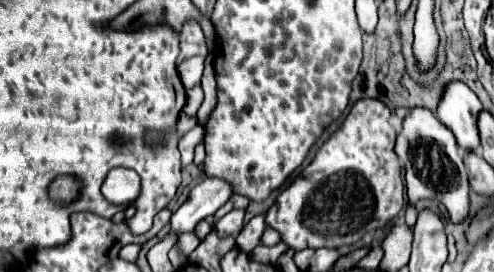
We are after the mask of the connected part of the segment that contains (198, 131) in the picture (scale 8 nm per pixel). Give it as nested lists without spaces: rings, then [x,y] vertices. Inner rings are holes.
[[[194,126],[186,136],[180,138],[178,142],[178,150],[182,154],[182,166],[190,164],[194,158],[194,146],[204,138],[204,128],[202,126]]]

